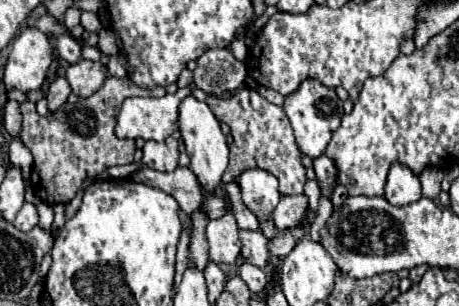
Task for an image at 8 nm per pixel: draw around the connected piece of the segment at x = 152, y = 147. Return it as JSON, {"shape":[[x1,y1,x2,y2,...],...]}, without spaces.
{"shape":[[167,138,163,142,149,140,143,146,143,164,149,166,151,170,173,172,177,168,177,162,179,162,179,150,175,138]]}

